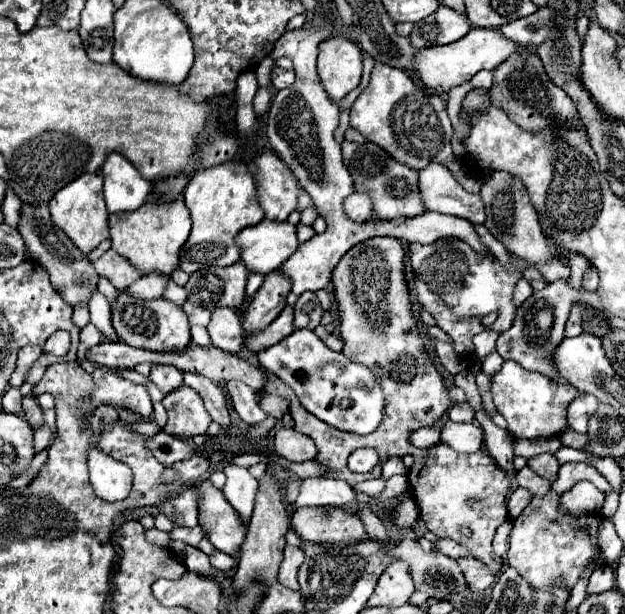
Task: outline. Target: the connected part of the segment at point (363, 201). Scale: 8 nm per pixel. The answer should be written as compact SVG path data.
M353 193L343 201L343 211L351 221L363 223L367 219L371 219L373 215L373 207L371 207L371 199L363 193Z

